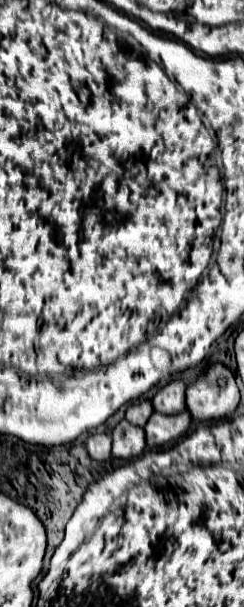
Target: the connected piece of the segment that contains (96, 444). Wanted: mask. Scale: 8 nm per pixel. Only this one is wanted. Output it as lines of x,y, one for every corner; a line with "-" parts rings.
96,433
86,441
86,449
92,459
108,461
112,459
112,437
108,433

